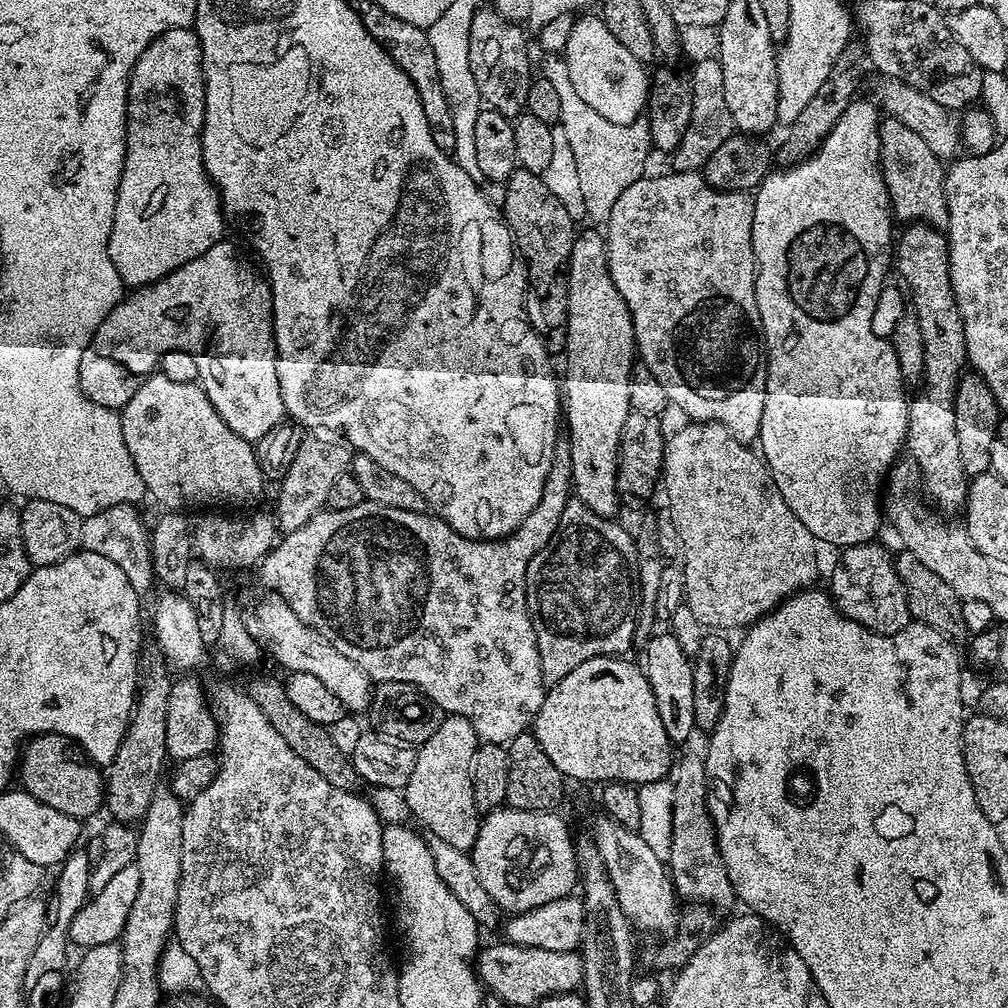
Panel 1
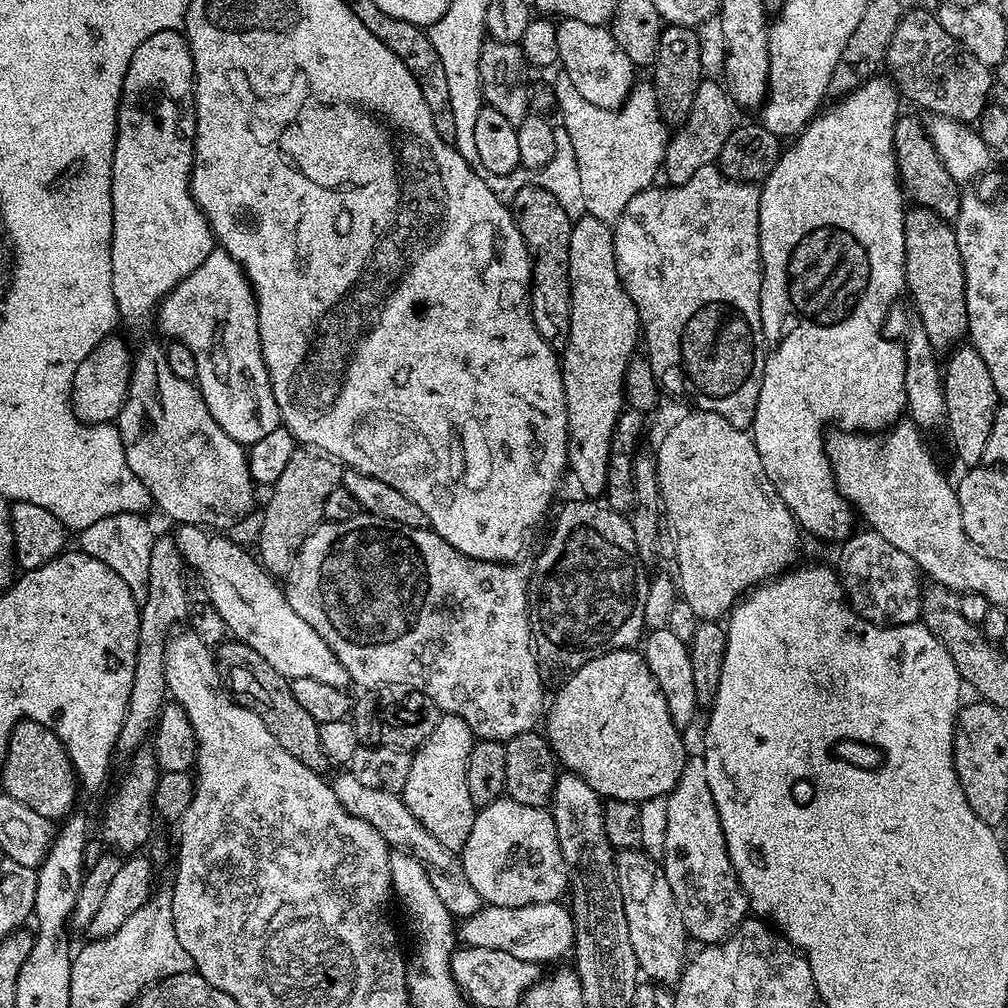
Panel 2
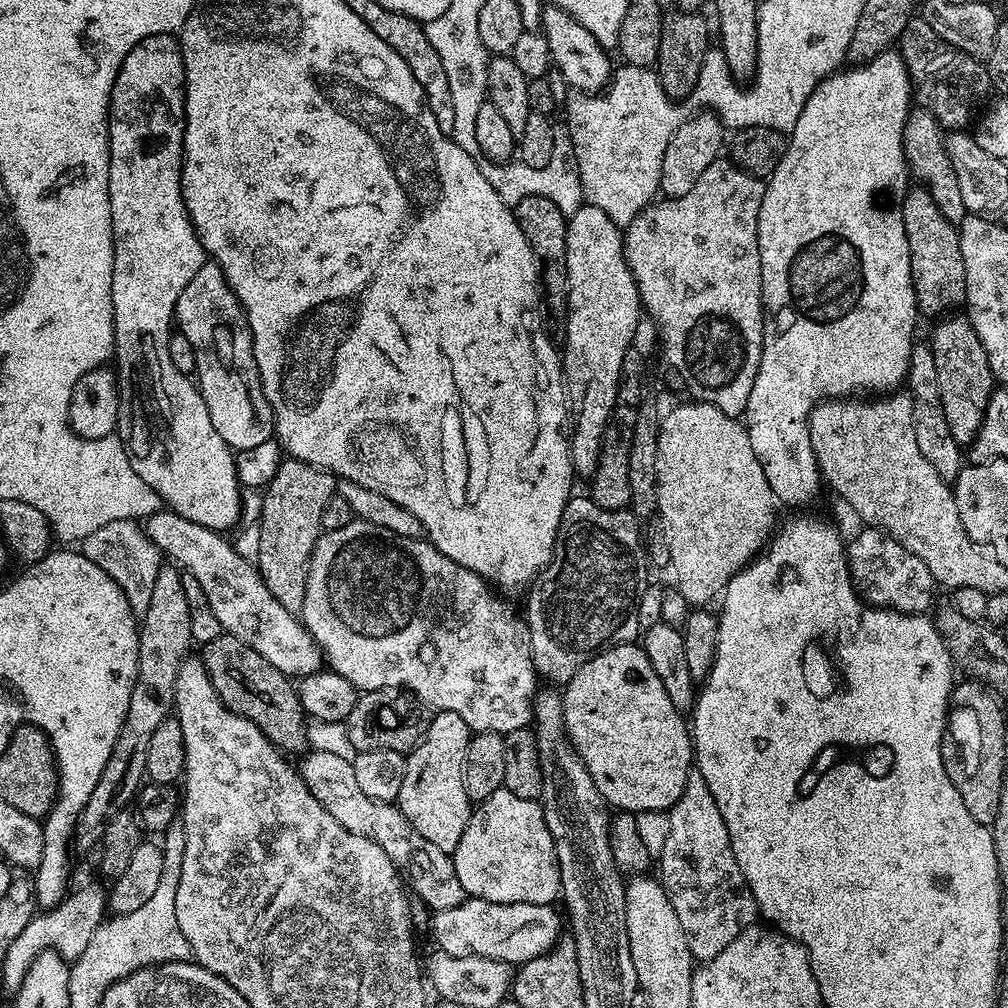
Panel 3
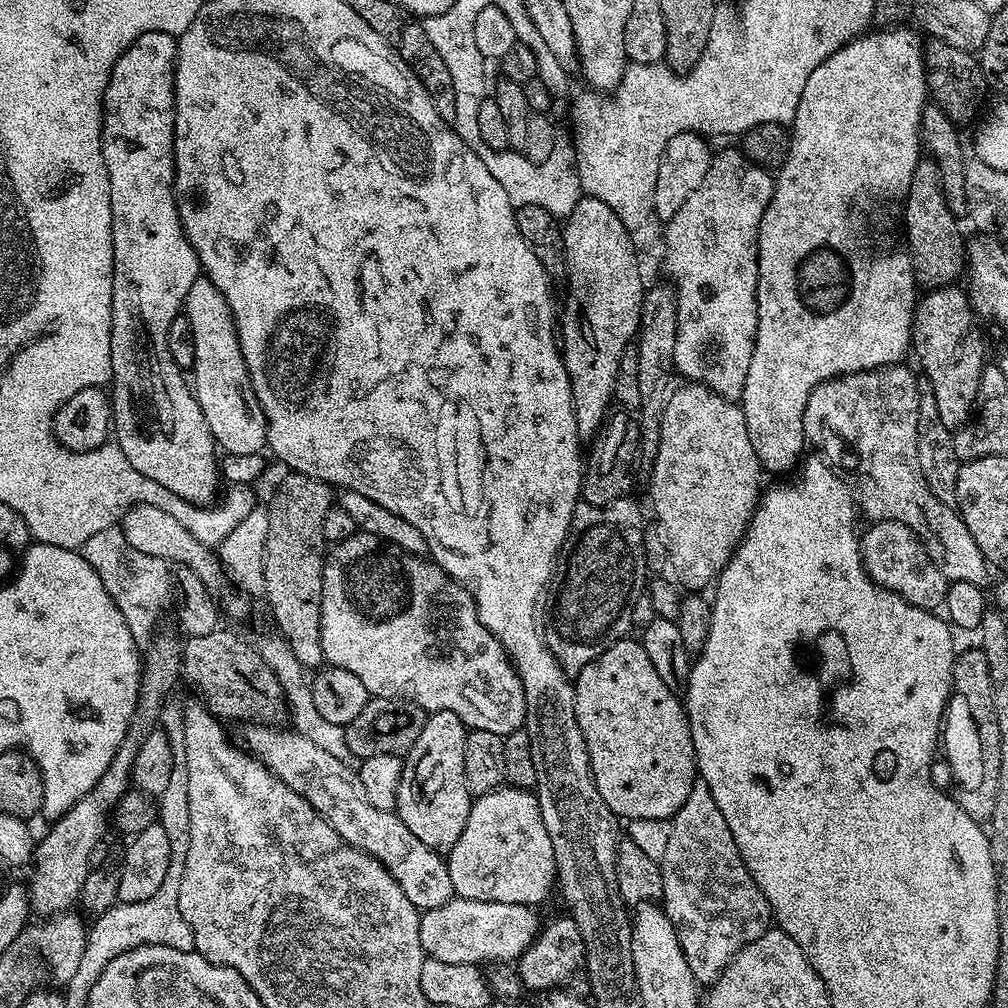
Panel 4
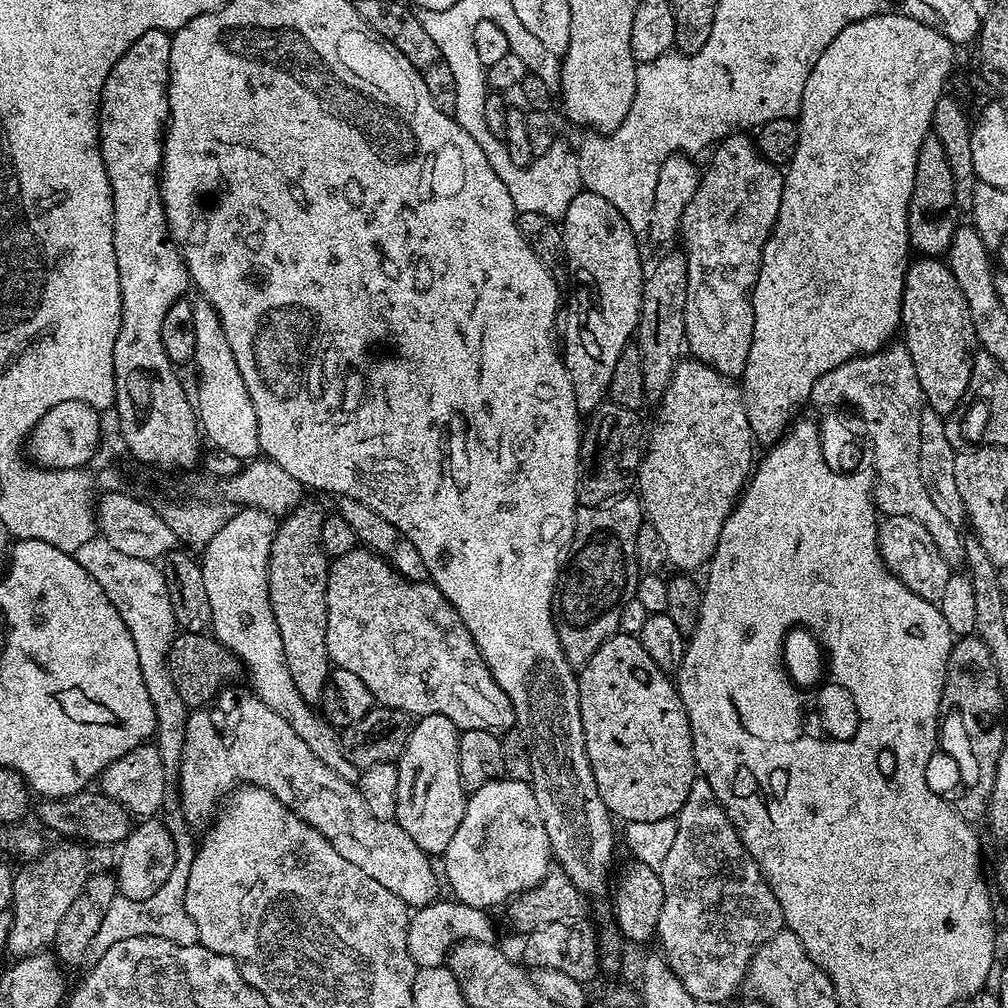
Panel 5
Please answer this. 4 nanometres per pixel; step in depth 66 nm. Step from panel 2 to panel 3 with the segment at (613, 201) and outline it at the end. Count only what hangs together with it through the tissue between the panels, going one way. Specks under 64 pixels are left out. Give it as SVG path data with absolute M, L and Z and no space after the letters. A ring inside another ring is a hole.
M633 64L620 66L606 90L599 94L577 92L567 93L568 101L563 101L562 112L568 115L566 136L573 140L574 154L577 155L578 170L581 176L581 188L587 203L598 206L622 230L628 227L634 218L657 199L660 192L660 171L662 154L674 134L674 130L686 119L686 112L680 109L677 101L671 100L662 90L660 77L652 68L639 68Z

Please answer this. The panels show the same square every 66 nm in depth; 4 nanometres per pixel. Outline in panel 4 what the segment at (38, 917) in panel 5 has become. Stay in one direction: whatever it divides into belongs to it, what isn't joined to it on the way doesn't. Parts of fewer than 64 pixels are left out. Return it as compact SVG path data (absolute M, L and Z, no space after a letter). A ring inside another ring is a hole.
M163 634L153 639L142 660L136 712L132 715L126 738L122 738L114 758L110 758L110 766L106 766L106 774L98 778L90 794L78 798L78 802L66 814L55 817L51 821L52 829L41 840L39 837L34 848L36 869L32 872L32 884L27 885L28 903L31 911L40 915L37 917L47 918L58 912L69 911L79 901L82 882L86 882L88 871L94 866L94 846L98 846L105 839L108 828L110 832L110 821L118 802L130 791L134 758L138 758L138 750L145 738L159 725L160 712L171 697L168 695L175 690L176 683L181 683L181 651L179 639L176 641L174 637Z

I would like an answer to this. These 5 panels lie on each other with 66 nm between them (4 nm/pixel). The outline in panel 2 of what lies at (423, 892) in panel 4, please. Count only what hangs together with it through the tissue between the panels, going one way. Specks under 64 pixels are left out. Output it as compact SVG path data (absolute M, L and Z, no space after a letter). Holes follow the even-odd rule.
M350 770L337 772L340 773L334 778L331 777L330 783L338 802L342 802L342 806L350 814L370 822L370 826L374 826L374 830L378 830L378 834L382 834L382 838L386 838L386 842L393 849L407 849L412 855L418 857L428 872L428 877L438 898L442 898L442 902L446 902L453 917L472 916L481 908L482 901L478 890L474 890L474 886L470 886L470 878L466 878L466 870L462 866L459 855L446 846L442 846L442 842L438 842L438 838L434 838L434 834L425 830L422 822L418 822L418 818L414 818L414 814L410 814L410 810L397 793L383 792L374 790L370 786L362 786L362 782L358 782Z

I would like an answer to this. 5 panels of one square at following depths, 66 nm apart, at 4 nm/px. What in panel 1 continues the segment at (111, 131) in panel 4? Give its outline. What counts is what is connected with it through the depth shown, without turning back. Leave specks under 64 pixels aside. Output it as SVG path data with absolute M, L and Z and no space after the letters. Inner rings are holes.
M195 27L171 28L161 32L154 42L150 42L150 46L146 46L128 75L126 158L120 175L108 249L110 262L114 262L114 270L118 270L121 285L129 289L143 288L145 284L160 280L178 270L178 266L198 258L198 254L206 254L210 246L225 239L226 217L220 194L204 169L202 158L200 135L204 129L205 106L202 42ZM153 374L140 383L134 398L130 398L130 402L126 402L126 406L120 412L120 421L122 422L122 436L126 442L126 450L130 450L130 458L134 458L136 473L142 478L147 495L149 497L153 496L158 503L164 504L160 506L165 509L189 510L188 508L204 508L207 504L244 504L247 500L252 500L255 496L263 494L266 478L262 474L260 464L256 461L256 449L253 441L234 434L234 430L230 430L230 426L226 426L226 422L222 422L222 414L218 414L218 410L214 410L210 398L199 383L170 382L170 378Z

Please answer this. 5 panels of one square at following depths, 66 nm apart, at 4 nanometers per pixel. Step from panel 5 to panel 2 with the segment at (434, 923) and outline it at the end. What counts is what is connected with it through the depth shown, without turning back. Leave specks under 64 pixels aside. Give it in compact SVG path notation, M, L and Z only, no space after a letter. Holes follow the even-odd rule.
M551 900L526 906L481 906L472 916L463 917L458 936L469 948L506 950L514 958L522 958L531 964L545 965L546 960L556 960L573 951L576 927L571 911L563 903Z

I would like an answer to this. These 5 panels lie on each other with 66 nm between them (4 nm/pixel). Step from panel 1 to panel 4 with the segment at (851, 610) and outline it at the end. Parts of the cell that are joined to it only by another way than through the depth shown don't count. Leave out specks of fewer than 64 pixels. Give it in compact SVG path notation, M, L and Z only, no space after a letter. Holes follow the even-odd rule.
M878 520L867 526L869 528L863 529L860 537L860 546L864 568L870 579L914 606L929 610L939 609L944 603L950 582L930 559L918 537L902 522Z

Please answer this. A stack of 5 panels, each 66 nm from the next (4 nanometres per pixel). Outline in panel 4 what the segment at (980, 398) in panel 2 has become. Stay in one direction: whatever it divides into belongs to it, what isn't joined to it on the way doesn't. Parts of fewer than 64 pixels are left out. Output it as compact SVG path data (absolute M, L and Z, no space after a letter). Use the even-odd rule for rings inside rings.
M960 286L925 291L917 299L916 312L912 315L911 351L914 356L916 352L928 375L925 377L932 386L934 402L938 402L938 418L942 418L942 426L953 430L969 423L978 404L980 383L986 367L984 336L976 325L975 315L977 313L969 293L965 289L963 292Z

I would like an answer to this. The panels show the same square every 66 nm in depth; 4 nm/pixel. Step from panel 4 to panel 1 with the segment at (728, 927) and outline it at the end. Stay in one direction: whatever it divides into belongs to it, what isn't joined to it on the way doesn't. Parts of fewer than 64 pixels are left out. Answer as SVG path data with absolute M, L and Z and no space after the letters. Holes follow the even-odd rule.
M699 731L692 732L682 745L682 751L674 764L674 830L670 840L670 854L666 867L672 877L672 887L676 890L677 897L688 899L688 902L703 902L713 909L728 908L737 903L736 892L728 877L726 866L722 862L720 847L716 841L716 827L708 809L708 775L706 774L706 758L708 757L707 743L702 742Z

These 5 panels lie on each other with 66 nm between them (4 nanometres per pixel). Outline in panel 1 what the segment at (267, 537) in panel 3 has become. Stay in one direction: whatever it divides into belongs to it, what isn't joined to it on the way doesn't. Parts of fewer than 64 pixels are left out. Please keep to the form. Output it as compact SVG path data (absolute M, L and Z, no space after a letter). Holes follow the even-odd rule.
M312 434L309 438L301 439L298 454L294 454L294 462L290 462L290 470L279 481L280 493L276 496L274 515L276 523L285 533L294 532L306 526L316 512L327 505L330 498L330 486L338 479L338 474L349 471L352 466L353 449L347 443L336 438L319 440L319 435Z

